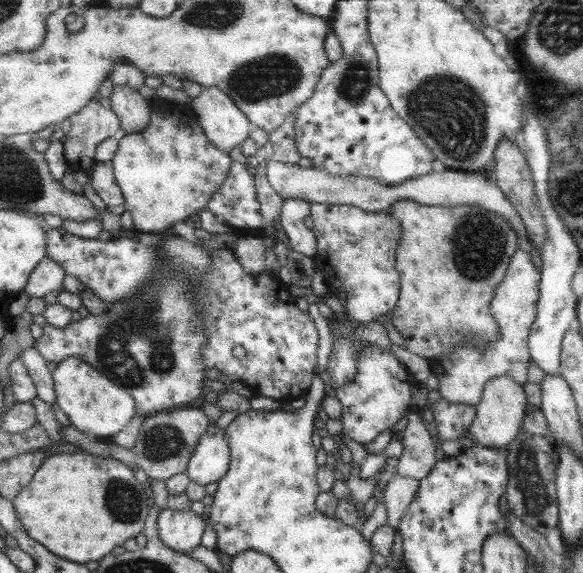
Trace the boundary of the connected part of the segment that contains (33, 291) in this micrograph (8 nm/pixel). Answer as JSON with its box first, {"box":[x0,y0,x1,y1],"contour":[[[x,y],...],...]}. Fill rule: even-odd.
{"box":[25,255,65,298],"contour":[[[49,255],[37,265],[29,279],[25,292],[32,298],[42,298],[65,285],[65,269]]]}

